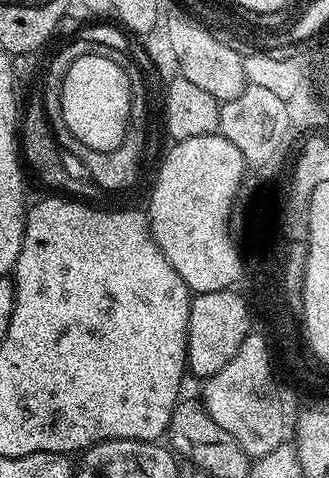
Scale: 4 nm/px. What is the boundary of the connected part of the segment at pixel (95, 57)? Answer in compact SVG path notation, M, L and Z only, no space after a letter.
M86 54L70 66L61 86L62 118L78 142L102 152L119 147L127 134L132 83L122 66L98 54Z

